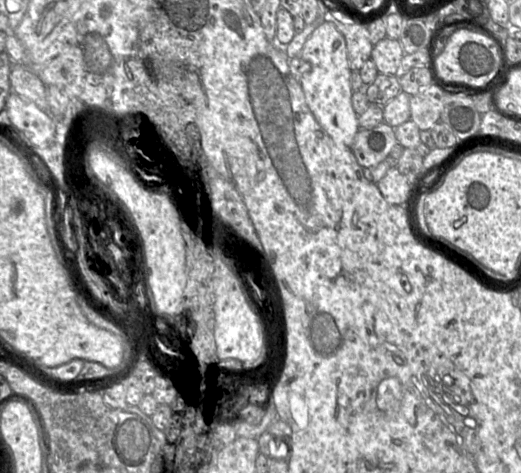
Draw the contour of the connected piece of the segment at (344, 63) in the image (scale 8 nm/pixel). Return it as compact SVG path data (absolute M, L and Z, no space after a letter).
M324 21L312 32L296 57L310 64L310 71L303 75L300 85L313 116L334 142L350 147L359 131L359 125L358 116L352 107L352 70L343 35L332 22Z

